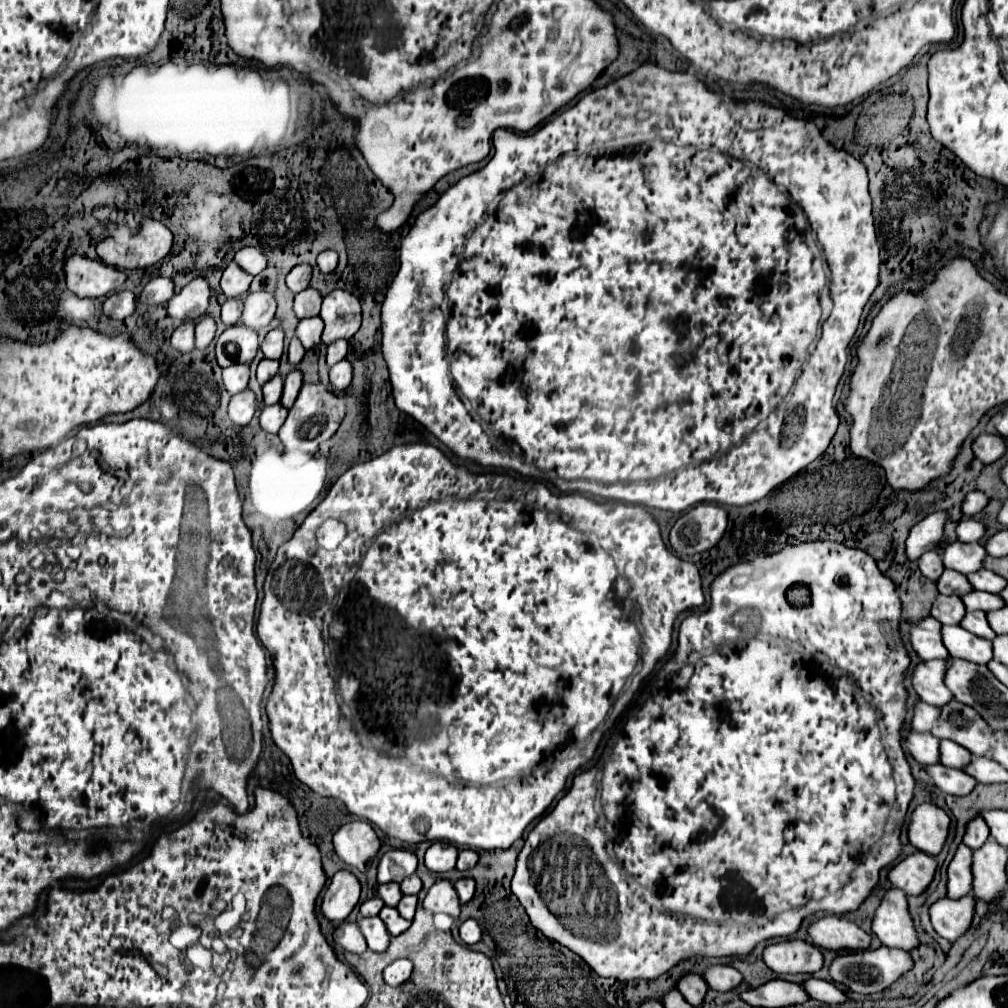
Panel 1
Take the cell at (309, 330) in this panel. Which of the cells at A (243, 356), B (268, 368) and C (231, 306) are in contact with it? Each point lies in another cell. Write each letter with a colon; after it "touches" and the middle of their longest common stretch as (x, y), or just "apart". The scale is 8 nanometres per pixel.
A: apart
B: apart
C: apart

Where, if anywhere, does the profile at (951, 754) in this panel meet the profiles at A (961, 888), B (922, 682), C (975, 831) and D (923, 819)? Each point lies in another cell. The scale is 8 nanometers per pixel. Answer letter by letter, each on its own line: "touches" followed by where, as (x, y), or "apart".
A: apart
B: apart
C: apart
D: apart

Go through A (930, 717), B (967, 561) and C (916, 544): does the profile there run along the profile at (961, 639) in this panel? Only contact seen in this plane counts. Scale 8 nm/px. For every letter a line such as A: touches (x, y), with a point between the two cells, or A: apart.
A: apart
B: apart
C: apart

